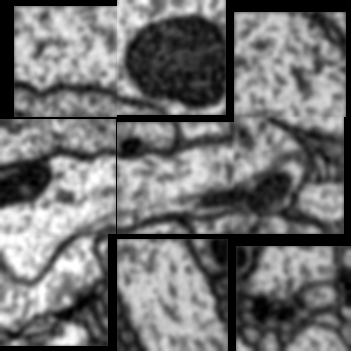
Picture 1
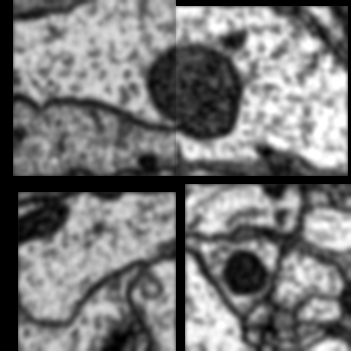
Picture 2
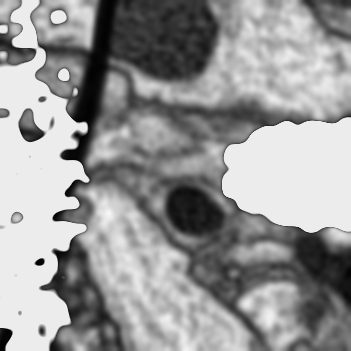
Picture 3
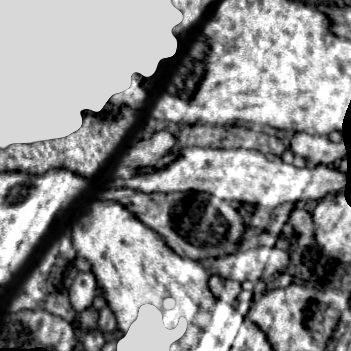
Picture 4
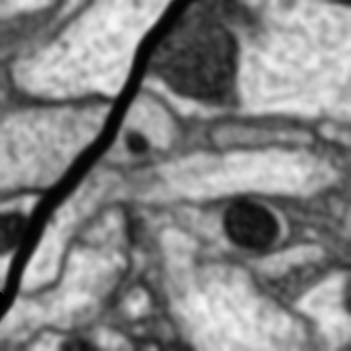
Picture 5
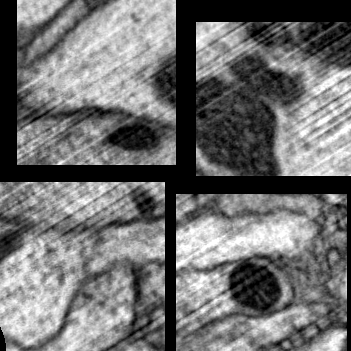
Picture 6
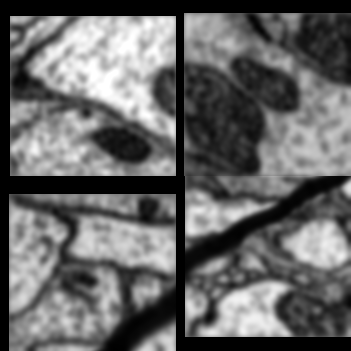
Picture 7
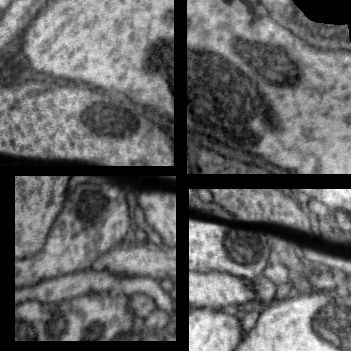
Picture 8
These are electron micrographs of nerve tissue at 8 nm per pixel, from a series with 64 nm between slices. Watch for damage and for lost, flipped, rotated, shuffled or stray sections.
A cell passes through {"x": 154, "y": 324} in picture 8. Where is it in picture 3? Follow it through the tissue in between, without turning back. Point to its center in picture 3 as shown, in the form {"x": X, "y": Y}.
{"x": 91, "y": 299}

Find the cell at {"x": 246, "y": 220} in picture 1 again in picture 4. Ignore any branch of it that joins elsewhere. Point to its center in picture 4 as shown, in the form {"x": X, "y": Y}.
{"x": 193, "y": 224}

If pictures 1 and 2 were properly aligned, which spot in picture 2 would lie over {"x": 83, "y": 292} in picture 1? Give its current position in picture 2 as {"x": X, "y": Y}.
{"x": 114, "y": 332}

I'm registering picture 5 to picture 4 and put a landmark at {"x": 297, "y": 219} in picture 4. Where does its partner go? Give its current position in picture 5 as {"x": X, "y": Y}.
{"x": 340, "y": 209}

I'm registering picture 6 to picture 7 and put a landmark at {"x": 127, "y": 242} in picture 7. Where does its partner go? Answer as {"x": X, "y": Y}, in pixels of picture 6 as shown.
{"x": 134, "y": 246}

